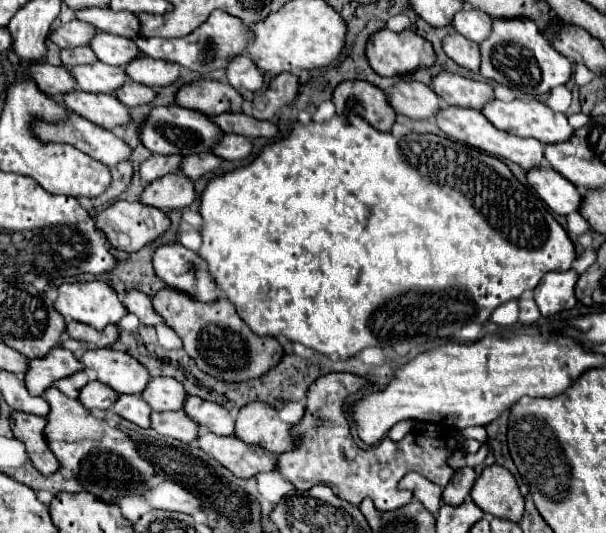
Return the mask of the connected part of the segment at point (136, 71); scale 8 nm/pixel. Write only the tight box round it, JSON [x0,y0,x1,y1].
[125,54,179,88]

